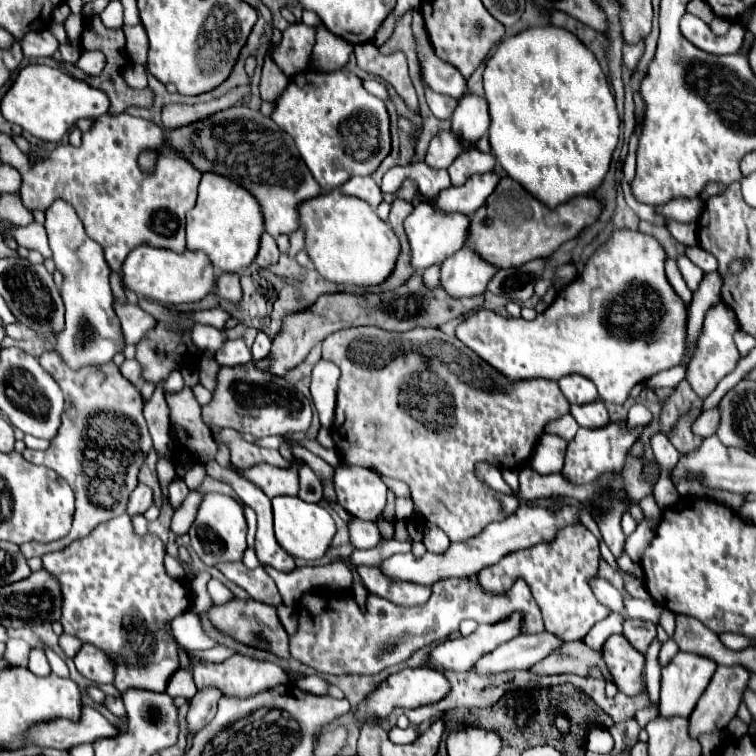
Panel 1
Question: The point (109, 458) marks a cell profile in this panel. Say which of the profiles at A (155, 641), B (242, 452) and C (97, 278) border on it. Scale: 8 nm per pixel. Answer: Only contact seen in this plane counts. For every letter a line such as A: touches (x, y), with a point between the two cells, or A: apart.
A: touches (83, 536)
B: apart
C: touches (81, 367)

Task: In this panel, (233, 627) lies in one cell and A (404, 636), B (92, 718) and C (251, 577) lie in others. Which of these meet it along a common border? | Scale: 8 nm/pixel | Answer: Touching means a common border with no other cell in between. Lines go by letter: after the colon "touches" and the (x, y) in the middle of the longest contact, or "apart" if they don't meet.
A: touches (288, 647)
B: apart
C: touches (263, 602)

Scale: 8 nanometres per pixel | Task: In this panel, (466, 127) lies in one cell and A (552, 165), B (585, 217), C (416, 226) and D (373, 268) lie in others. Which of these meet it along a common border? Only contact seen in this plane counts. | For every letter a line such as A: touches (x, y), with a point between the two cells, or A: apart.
A: touches (489, 113)
B: apart
C: apart
D: apart

